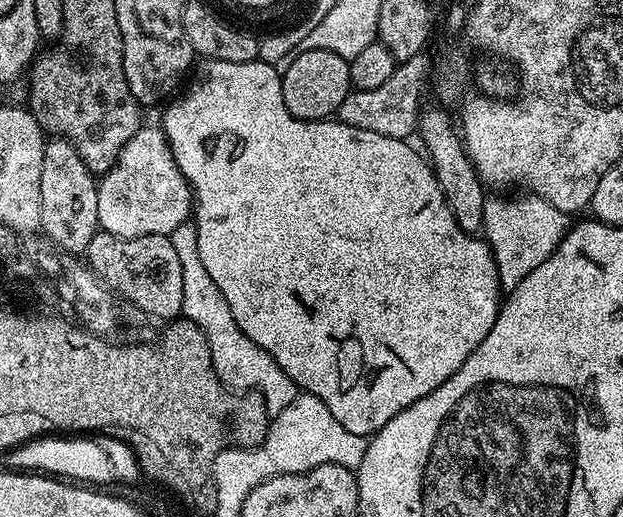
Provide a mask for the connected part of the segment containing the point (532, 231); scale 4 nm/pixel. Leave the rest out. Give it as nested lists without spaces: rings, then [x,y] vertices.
[[[535,195],[492,196],[484,202],[482,237],[492,248],[501,290],[507,291],[518,287],[518,283],[522,283],[522,279],[526,279],[526,275],[530,275],[534,267],[546,263],[546,259],[554,255],[558,243],[562,243],[562,239],[568,234],[570,217],[569,214],[558,211],[558,207],[546,203],[546,199]]]

